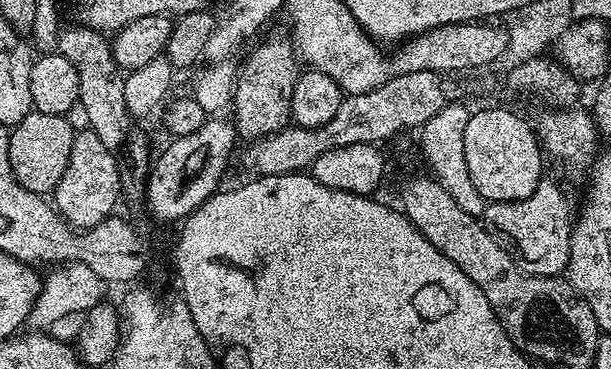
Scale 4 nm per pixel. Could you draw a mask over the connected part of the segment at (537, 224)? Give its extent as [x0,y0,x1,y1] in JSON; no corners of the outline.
[483,177,575,276]

